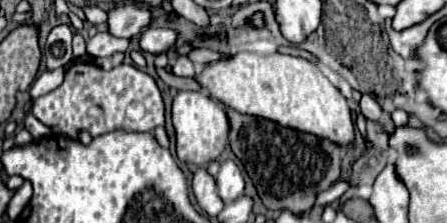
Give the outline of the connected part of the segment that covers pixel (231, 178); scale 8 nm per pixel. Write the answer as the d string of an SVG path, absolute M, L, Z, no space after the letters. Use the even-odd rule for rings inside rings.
M227 160L221 164L221 170L217 174L217 188L219 188L219 196L223 198L223 202L235 200L237 196L243 194L245 188L245 180L241 170L237 168L237 164L233 160Z

